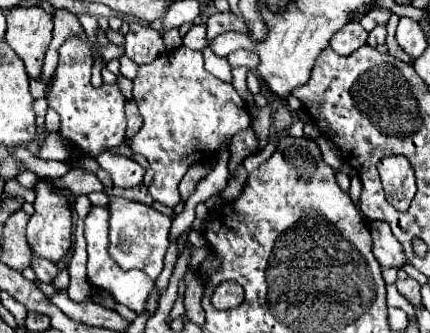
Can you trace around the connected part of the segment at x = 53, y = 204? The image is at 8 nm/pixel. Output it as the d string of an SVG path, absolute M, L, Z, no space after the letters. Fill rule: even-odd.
M39 179L37 185L35 185L35 203L33 203L33 207L35 207L35 213L31 215L31 219L27 223L27 241L33 249L33 253L57 263L59 259L65 257L67 249L72 244L73 219L69 199L61 193L59 187L51 185L51 181Z

